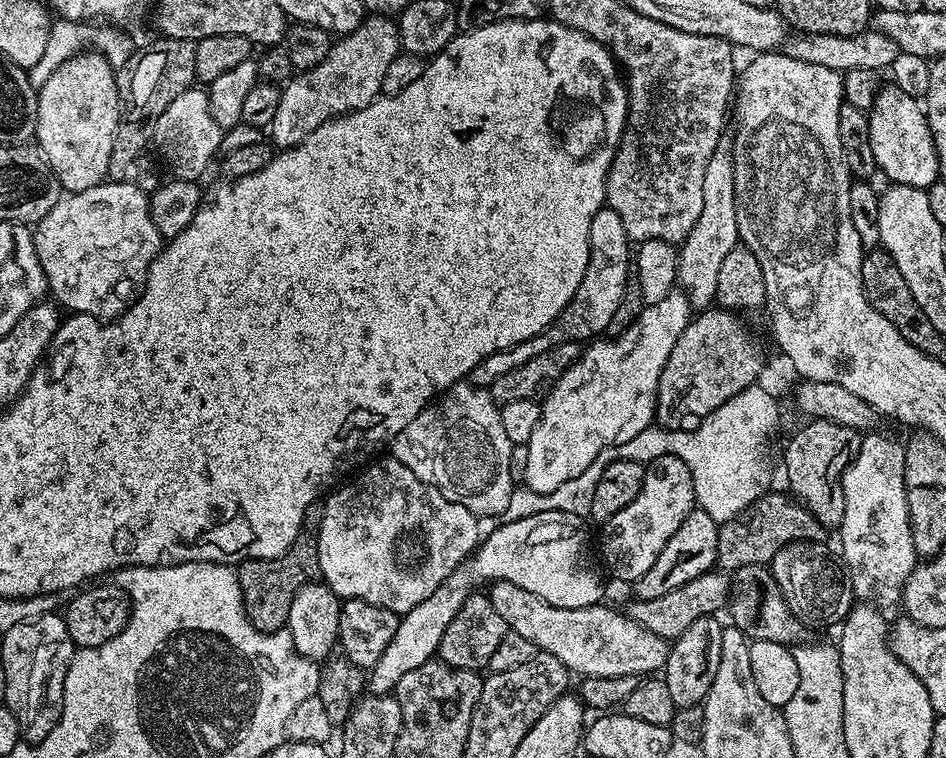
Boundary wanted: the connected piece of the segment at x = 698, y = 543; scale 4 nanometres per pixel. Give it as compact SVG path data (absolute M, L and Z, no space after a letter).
M693 508L690 514L686 514L686 522L674 530L674 535L670 542L666 542L662 554L658 554L654 566L650 566L642 578L634 581L635 595L642 600L662 598L662 594L670 594L670 590L678 590L678 586L686 586L686 582L713 571L717 567L719 533L720 525L714 518L710 518L710 514L700 508Z

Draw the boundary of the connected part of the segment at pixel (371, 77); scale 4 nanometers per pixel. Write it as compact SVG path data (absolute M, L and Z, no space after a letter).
M369 15L354 31L341 36L326 54L326 62L318 62L308 72L293 75L283 85L278 111L270 125L270 140L277 149L295 148L311 132L318 130L333 116L365 108L381 95L382 80L390 62L401 55L400 30L395 19Z

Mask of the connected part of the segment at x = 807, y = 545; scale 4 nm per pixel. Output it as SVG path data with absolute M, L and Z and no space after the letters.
M800 541L787 544L772 559L770 571L791 612L806 626L839 625L854 606L856 599L848 568L843 559L825 543Z

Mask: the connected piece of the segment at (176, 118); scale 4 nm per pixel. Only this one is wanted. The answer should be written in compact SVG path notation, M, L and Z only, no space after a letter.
M193 86L187 88L162 114L157 116L154 127L151 129L152 140L160 151L162 159L168 163L168 168L177 180L199 181L200 175L208 168L208 163L217 159L220 152L220 137L222 130L210 112L210 102L207 91L203 87Z

